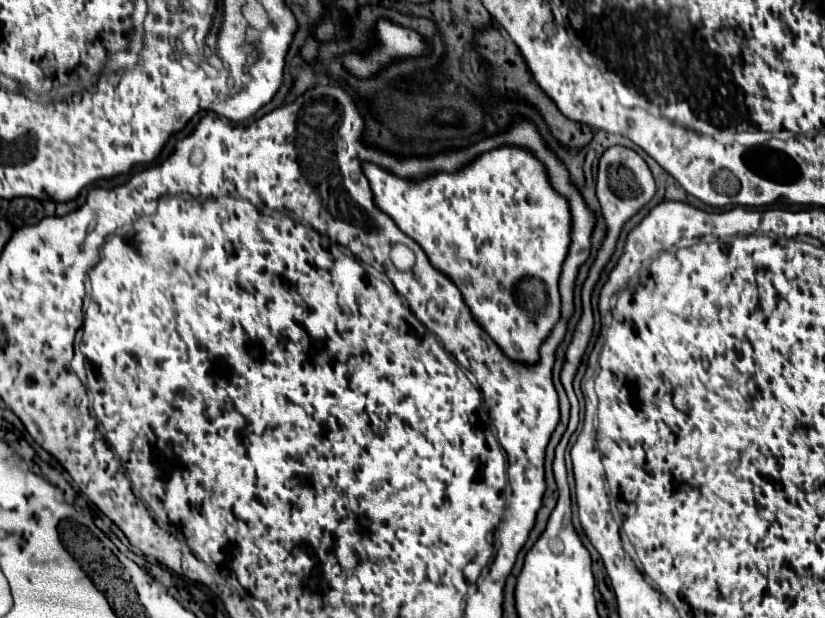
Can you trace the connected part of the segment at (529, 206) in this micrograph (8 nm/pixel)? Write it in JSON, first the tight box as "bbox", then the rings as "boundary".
{"bbox":[363,146,569,364],"boundary":[[[503,146],[481,154],[461,172],[439,172],[425,180],[401,180],[391,172],[363,164],[363,172],[371,184],[375,204],[387,212],[395,224],[413,240],[419,236],[419,244],[425,244],[425,254],[431,264],[457,284],[465,304],[471,308],[475,320],[489,332],[499,348],[511,358],[533,364],[539,360],[539,346],[547,338],[549,330],[559,320],[559,288],[557,280],[561,264],[569,250],[569,204],[557,194],[545,174],[545,166],[537,158],[517,146]]]}

